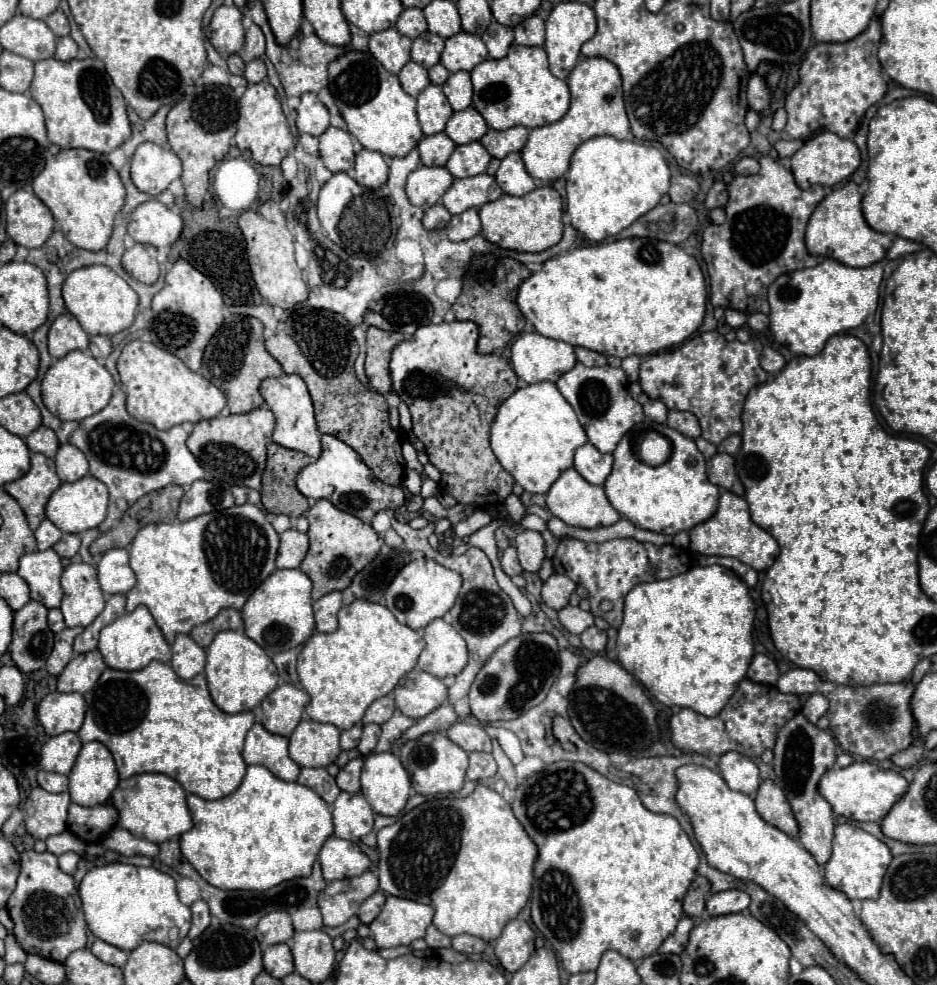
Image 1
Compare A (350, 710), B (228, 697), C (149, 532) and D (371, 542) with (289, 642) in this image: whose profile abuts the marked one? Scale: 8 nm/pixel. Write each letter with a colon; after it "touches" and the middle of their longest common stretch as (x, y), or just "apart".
A: touches (308, 638)
B: touches (256, 643)
C: touches (255, 589)
D: touches (310, 581)

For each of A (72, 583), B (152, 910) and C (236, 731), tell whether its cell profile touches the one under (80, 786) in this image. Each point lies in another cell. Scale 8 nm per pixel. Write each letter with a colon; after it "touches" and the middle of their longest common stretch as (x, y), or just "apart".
A: apart
B: apart
C: touches (108, 751)

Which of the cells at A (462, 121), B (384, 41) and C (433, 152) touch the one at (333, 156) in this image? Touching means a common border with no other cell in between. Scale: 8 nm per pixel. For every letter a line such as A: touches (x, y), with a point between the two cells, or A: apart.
A: apart
B: apart
C: apart

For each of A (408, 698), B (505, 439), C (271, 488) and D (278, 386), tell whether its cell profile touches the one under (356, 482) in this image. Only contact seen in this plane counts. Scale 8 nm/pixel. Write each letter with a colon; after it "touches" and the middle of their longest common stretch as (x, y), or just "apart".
A: apart
B: apart
C: touches (295, 482)
D: touches (321, 448)

